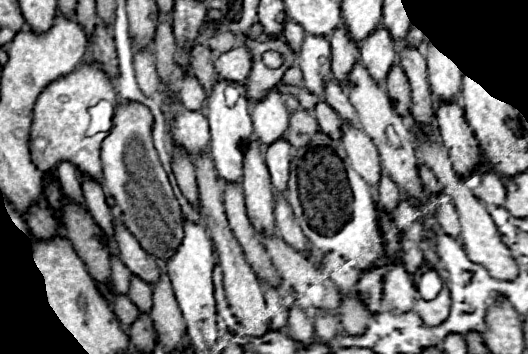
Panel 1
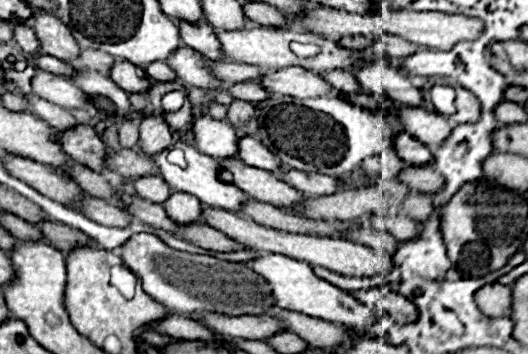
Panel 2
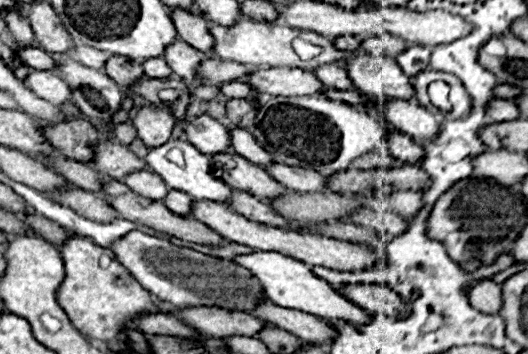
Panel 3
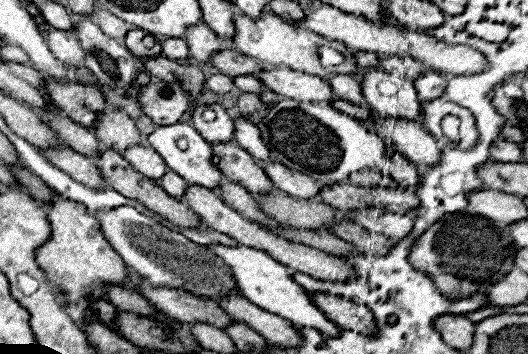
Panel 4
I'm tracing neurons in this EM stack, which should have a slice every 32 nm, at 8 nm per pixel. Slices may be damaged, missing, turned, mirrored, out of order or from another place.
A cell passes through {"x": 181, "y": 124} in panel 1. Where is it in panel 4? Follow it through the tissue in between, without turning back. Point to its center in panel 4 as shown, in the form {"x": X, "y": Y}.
{"x": 172, "y": 183}

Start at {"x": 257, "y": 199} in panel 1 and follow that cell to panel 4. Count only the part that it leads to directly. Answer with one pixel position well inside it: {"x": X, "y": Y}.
{"x": 233, "y": 161}

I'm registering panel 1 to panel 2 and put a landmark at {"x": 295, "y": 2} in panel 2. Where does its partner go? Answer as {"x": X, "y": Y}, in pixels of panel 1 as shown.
{"x": 426, "y": 105}

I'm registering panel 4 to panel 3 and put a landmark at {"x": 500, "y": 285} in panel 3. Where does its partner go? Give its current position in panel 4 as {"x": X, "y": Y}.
{"x": 477, "y": 325}

